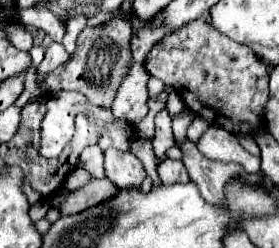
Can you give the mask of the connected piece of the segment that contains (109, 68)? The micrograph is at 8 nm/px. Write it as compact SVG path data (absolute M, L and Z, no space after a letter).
M116 19L108 25L100 25L100 27L86 27L76 41L76 51L74 55L70 55L70 59L58 67L52 75L48 75L44 79L44 93L58 93L58 89L62 91L82 91L92 105L110 109L114 95L118 93L118 87L122 85L122 79L126 77L126 71L130 71L130 37L132 37L132 29L130 23L126 19Z

